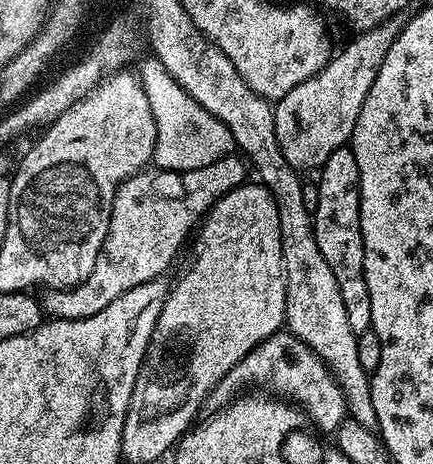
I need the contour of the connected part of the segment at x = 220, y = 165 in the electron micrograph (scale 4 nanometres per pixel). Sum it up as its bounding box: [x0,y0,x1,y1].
[42,155,244,321]

